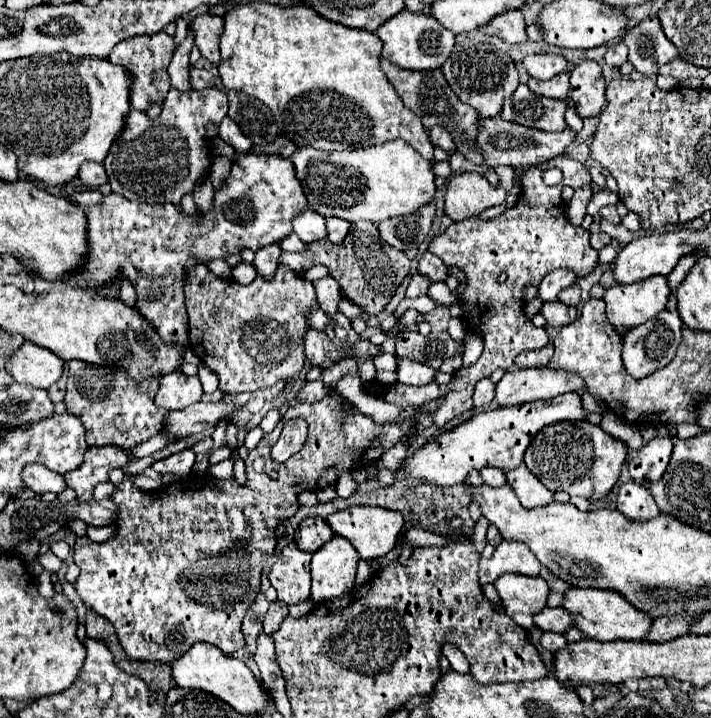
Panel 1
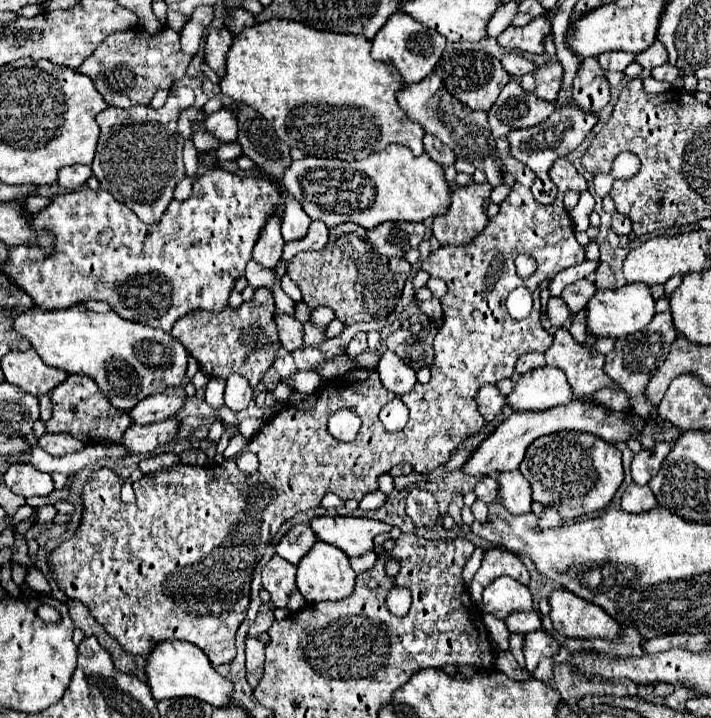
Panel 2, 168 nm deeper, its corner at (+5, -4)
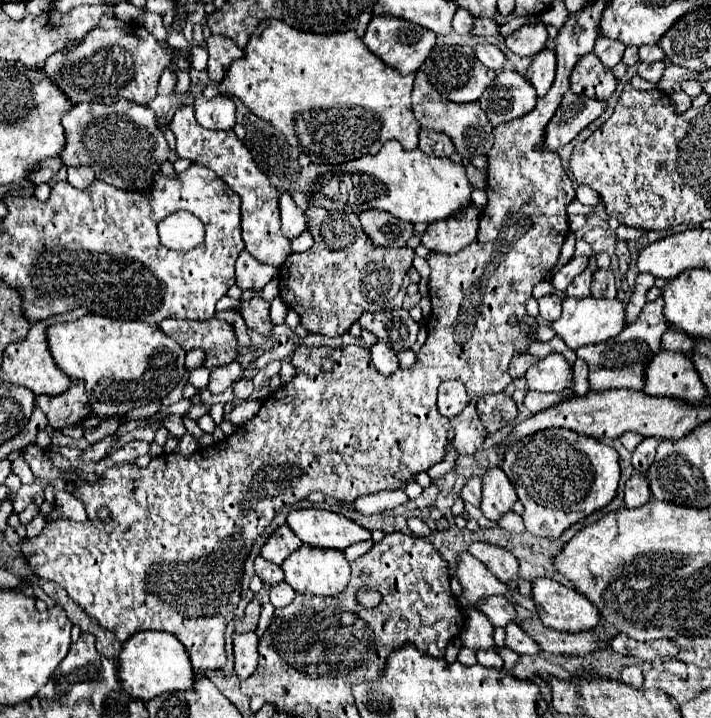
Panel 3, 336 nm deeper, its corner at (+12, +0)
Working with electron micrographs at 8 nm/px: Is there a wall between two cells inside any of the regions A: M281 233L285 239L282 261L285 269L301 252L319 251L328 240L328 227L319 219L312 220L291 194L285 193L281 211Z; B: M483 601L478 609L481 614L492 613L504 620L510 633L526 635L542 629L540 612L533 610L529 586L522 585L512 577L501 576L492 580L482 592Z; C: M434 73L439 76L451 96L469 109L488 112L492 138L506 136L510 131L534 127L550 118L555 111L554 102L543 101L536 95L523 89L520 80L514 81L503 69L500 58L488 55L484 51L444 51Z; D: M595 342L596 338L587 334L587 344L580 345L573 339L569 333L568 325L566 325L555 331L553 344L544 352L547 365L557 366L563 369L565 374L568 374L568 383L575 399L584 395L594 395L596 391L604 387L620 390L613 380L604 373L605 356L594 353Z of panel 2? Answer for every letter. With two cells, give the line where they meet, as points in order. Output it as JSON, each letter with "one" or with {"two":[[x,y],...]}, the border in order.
{"A":{"two":[[312,220],[308,225],[306,233],[301,238],[285,242]]},"B":{"two":[[532,610],[516,610],[504,620]]},"C":{"two":[[511,79],[502,87],[488,112]]},"D":"one"}

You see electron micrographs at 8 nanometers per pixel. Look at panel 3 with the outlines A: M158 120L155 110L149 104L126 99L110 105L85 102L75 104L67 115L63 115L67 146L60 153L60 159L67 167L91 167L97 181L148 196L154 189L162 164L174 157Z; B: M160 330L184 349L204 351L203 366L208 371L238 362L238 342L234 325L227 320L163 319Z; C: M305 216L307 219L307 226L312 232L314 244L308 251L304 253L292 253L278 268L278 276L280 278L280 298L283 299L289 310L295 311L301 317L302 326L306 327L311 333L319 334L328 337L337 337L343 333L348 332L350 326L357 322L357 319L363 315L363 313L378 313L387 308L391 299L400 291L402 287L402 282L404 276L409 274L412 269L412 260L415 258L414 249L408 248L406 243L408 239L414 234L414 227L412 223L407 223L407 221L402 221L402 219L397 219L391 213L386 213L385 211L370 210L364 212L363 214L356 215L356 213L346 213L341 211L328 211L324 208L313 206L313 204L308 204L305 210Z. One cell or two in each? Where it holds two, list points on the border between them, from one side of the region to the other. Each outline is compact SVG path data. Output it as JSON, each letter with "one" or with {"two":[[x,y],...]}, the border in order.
{"A":"one","B":"one","C":{"two":[[359,215],[358,220],[363,233],[373,244],[384,247],[405,246]]}}

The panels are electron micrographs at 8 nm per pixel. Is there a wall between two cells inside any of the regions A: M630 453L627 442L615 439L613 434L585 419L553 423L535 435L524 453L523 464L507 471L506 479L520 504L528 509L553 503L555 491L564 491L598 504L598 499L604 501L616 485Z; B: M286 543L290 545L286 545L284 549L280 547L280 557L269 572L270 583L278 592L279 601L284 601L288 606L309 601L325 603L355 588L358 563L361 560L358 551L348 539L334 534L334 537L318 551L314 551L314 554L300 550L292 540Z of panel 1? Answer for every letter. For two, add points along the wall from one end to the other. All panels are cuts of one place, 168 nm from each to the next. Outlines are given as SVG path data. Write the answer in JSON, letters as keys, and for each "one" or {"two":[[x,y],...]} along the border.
{"A":{"two":[[523,464],[546,487],[554,491]]},"B":{"two":[[312,554],[309,563],[311,600]]}}

